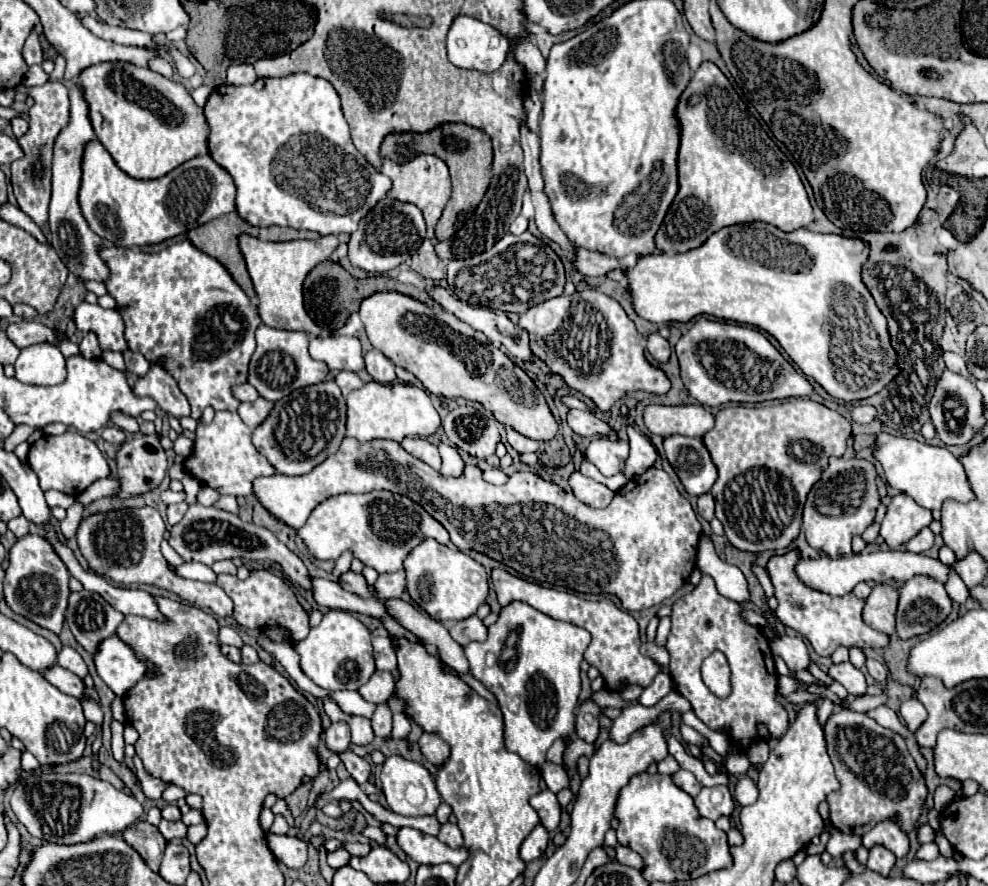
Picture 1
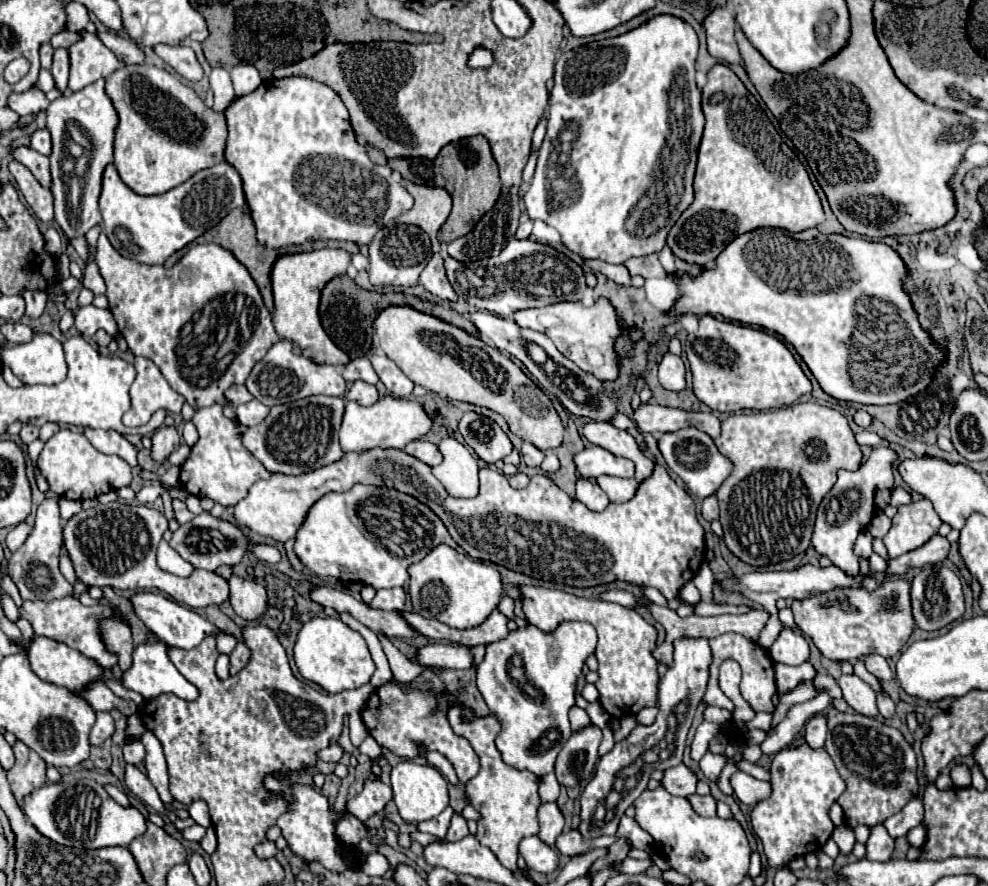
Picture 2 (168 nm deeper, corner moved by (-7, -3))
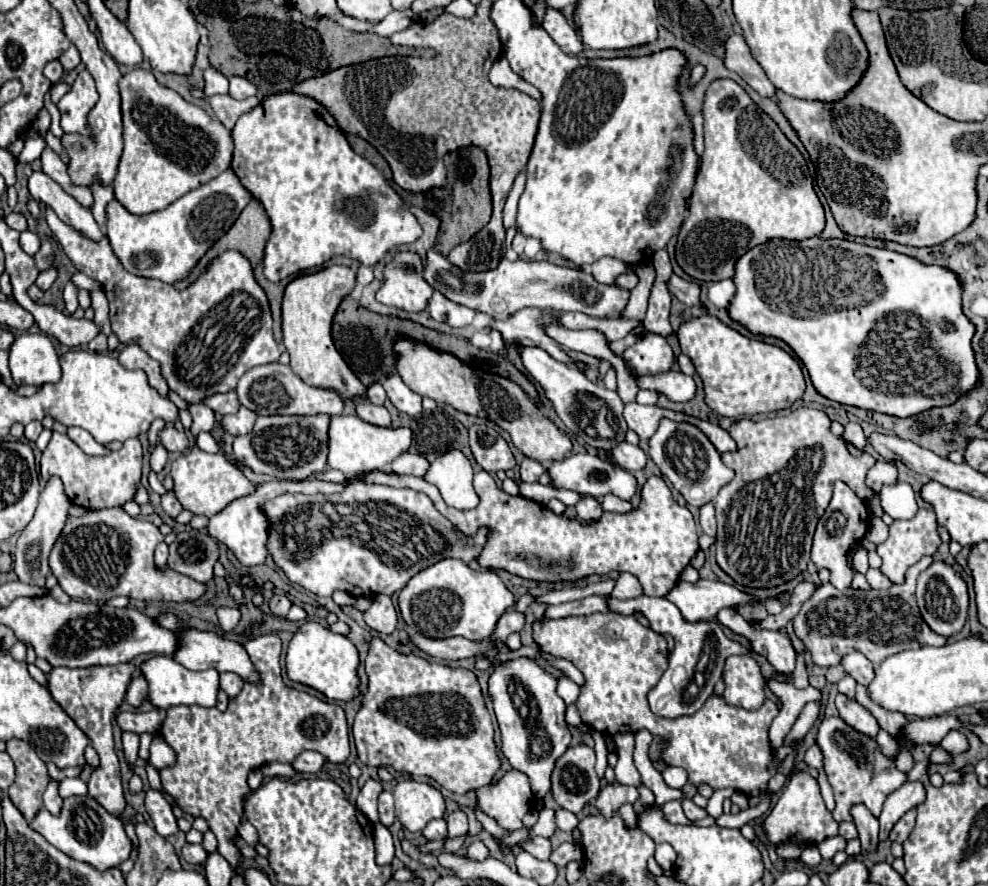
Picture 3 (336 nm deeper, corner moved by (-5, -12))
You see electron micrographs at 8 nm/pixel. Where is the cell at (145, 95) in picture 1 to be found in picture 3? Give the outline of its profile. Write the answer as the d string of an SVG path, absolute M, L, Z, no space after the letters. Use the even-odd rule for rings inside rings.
M134 68L124 74L118 82L122 96L122 120L124 120L124 152L120 156L118 172L114 178L114 196L116 200L132 214L150 214L164 210L168 204L184 196L186 192L206 184L224 170L230 168L232 160L232 136L230 130L208 116L202 108L192 102L186 102L178 92L158 84L150 70Z

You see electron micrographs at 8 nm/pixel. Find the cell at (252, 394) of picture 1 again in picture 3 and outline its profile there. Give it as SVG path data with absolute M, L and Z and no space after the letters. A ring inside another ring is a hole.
M234 390L228 392L228 394L214 394L214 396L210 396L210 400L206 400L204 404L208 404L208 406L210 406L216 414L220 414L220 416L224 416L224 414L234 414L234 412L238 412L238 408L240 408L238 396L236 396Z

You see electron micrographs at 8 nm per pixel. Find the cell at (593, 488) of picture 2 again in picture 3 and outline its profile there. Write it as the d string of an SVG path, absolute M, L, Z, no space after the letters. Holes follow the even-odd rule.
M582 496L580 502L576 504L576 512L578 512L578 516L580 516L582 520L594 522L594 520L598 520L598 518L602 516L602 506L600 506L600 502L598 502L596 498L592 498L592 496Z

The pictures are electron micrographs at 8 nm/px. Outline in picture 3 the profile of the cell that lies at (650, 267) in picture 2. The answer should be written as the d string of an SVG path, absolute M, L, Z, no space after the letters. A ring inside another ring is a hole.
M672 274L668 280L668 290L672 296L676 296L686 306L700 306L700 288L694 282L686 282L680 276Z

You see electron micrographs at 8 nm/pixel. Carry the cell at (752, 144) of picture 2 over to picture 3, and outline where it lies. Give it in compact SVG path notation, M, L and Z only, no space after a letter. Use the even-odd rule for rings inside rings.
M714 80L704 98L704 154L702 168L690 196L690 210L680 228L676 242L678 266L696 280L724 280L732 278L734 262L750 248L772 238L806 240L824 230L824 208L812 188L812 178L806 160L794 144L788 146L786 136L778 130L774 120L752 102L750 124L750 96L734 80Z

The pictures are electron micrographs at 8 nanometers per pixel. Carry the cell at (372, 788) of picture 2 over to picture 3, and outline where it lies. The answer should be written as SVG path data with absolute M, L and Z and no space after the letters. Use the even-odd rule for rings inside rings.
M382 792L378 796L378 814L380 814L380 822L384 826L390 826L394 822L394 798L390 792Z

